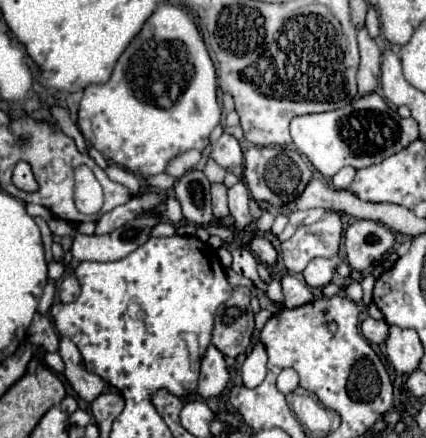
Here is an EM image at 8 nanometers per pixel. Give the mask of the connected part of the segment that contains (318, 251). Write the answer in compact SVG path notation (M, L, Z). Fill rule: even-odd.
M327 212L327 216L315 224L301 226L289 240L281 242L281 256L285 268L291 272L303 272L309 260L323 256L333 258L339 254L343 224L337 212Z

